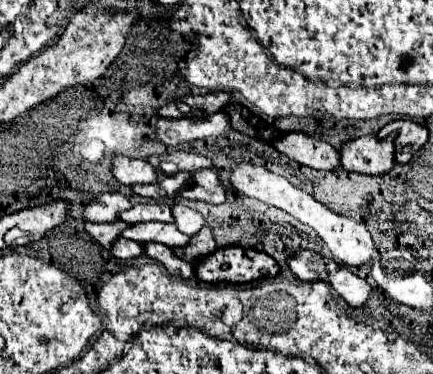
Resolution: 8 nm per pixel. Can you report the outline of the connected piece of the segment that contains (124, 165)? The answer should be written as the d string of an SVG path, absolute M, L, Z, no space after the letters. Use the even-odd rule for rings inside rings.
M113 155L111 173L121 185L155 183L157 179L157 171L147 161L125 157L125 155Z

